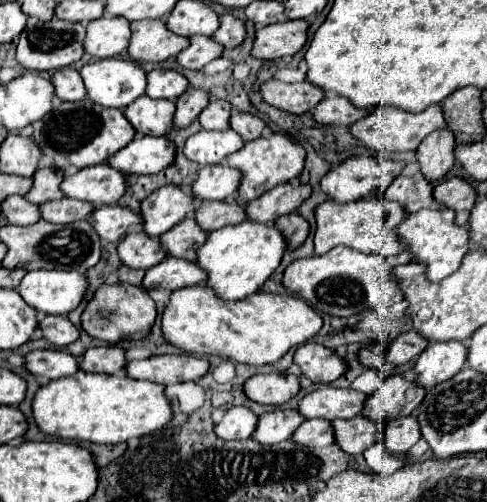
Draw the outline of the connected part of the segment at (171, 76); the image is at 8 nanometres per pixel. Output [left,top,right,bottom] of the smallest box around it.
[147,70,189,102]

